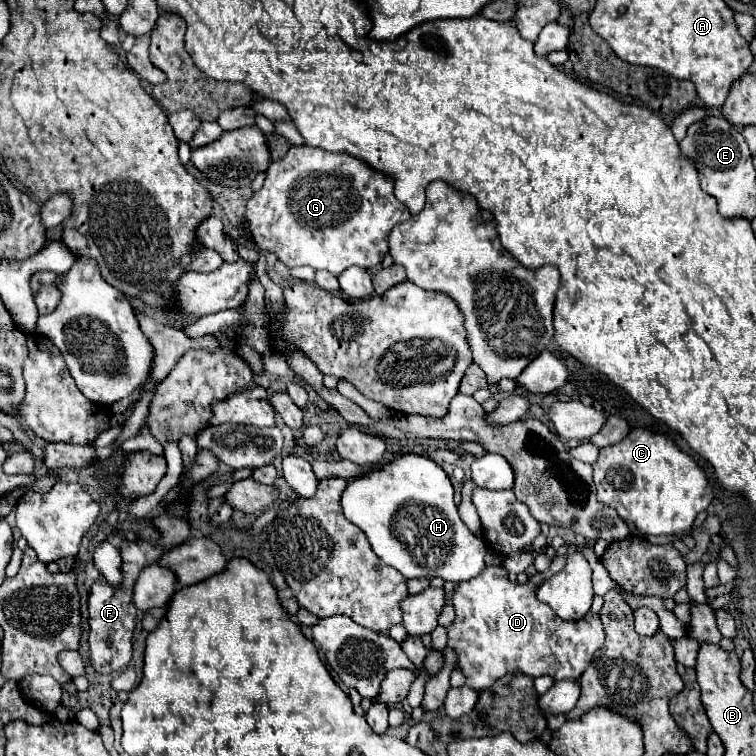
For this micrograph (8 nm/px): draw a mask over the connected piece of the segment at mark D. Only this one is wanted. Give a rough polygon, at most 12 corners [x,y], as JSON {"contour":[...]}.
{"contour":[[505,568],[457,584],[447,632],[469,688],[577,680],[605,640]]}

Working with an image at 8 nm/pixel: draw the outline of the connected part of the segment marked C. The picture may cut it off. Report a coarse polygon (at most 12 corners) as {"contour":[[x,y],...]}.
{"contour":[[631,428],[593,464],[597,500],[681,536],[713,500],[697,462]]}

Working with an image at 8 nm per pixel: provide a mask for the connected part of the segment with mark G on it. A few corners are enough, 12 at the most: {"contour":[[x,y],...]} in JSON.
{"contour":[[293,146],[245,218],[289,268],[379,266],[411,214],[355,156]]}

